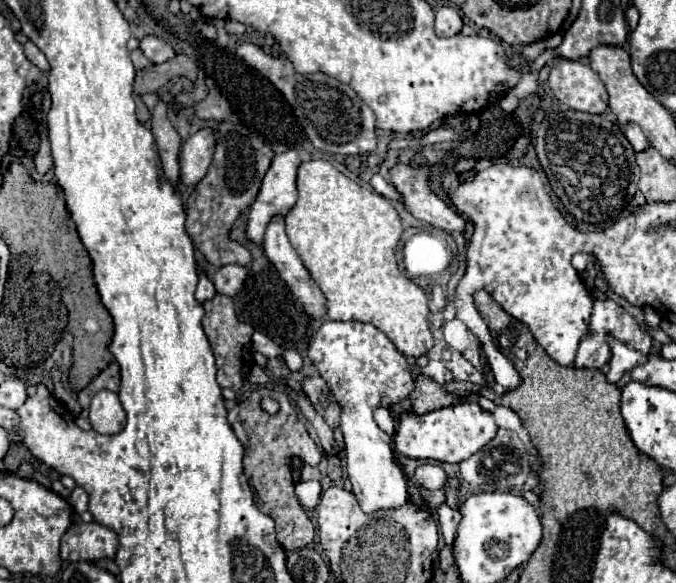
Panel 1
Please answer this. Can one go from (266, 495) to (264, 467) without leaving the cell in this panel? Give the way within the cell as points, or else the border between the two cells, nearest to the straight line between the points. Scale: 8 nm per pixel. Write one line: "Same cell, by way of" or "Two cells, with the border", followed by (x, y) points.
Same cell, by way of (257, 481)

